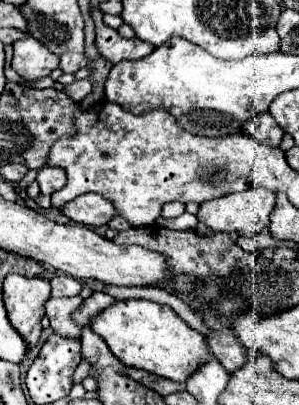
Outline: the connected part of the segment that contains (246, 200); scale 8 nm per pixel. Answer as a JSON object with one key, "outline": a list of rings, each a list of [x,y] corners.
{"outline":[[[253,186],[251,190],[245,190],[245,192],[227,194],[223,198],[203,202],[197,212],[197,218],[199,218],[199,222],[203,222],[207,228],[211,228],[215,232],[219,230],[219,232],[237,232],[241,236],[253,236],[259,230],[269,226],[269,214],[273,210],[273,202],[275,202],[275,192]]]}

